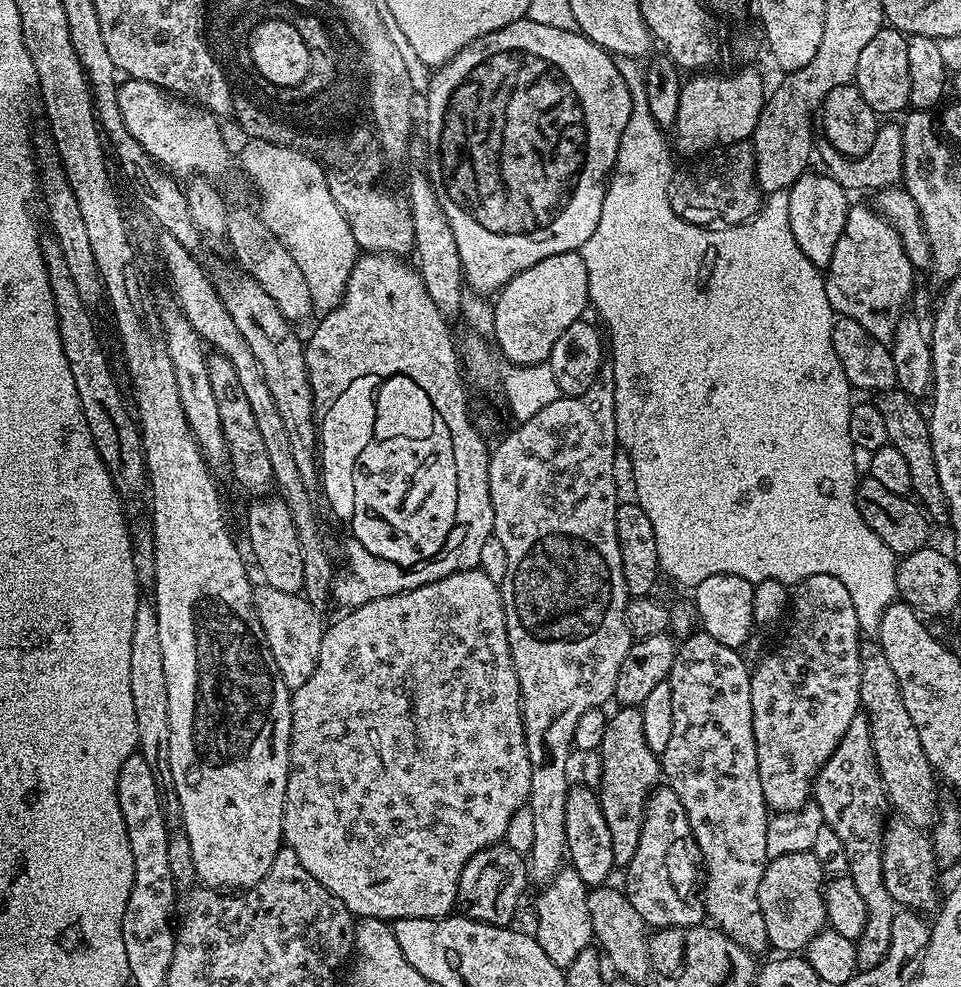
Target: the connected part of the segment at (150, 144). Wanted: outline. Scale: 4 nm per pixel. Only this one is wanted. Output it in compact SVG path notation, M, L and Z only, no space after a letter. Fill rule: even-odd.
M128 78L118 87L118 110L122 112L122 122L126 124L126 130L130 130L134 138L138 138L138 146L142 146L142 150L146 150L146 154L173 177L192 178L199 174L207 178L216 178L219 172L227 170L230 155L222 144L222 134L219 133L215 118L187 99L167 92L154 82Z

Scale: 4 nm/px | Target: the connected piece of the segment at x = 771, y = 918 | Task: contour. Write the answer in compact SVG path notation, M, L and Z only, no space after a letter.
M811 851L769 859L762 882L758 882L758 906L766 922L769 945L777 948L777 953L803 953L809 942L826 928L825 883L825 870Z

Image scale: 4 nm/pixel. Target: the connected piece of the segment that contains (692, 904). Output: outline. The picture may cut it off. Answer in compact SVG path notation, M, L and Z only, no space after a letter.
M657 787L648 797L648 805L644 807L642 834L638 838L638 851L627 864L626 872L628 872L628 885L623 885L622 891L630 898L630 906L634 906L638 914L642 914L644 923L649 929L694 928L705 923L700 851L694 842L686 810L682 810L682 802L678 802L678 794L674 794L672 788Z

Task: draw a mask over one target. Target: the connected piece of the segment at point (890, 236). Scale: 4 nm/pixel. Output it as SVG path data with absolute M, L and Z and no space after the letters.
M853 203L824 276L826 298L830 298L833 313L854 318L854 322L874 334L878 342L891 345L896 324L905 311L904 303L912 296L916 277L918 272L907 258L892 222L884 219L875 207Z

